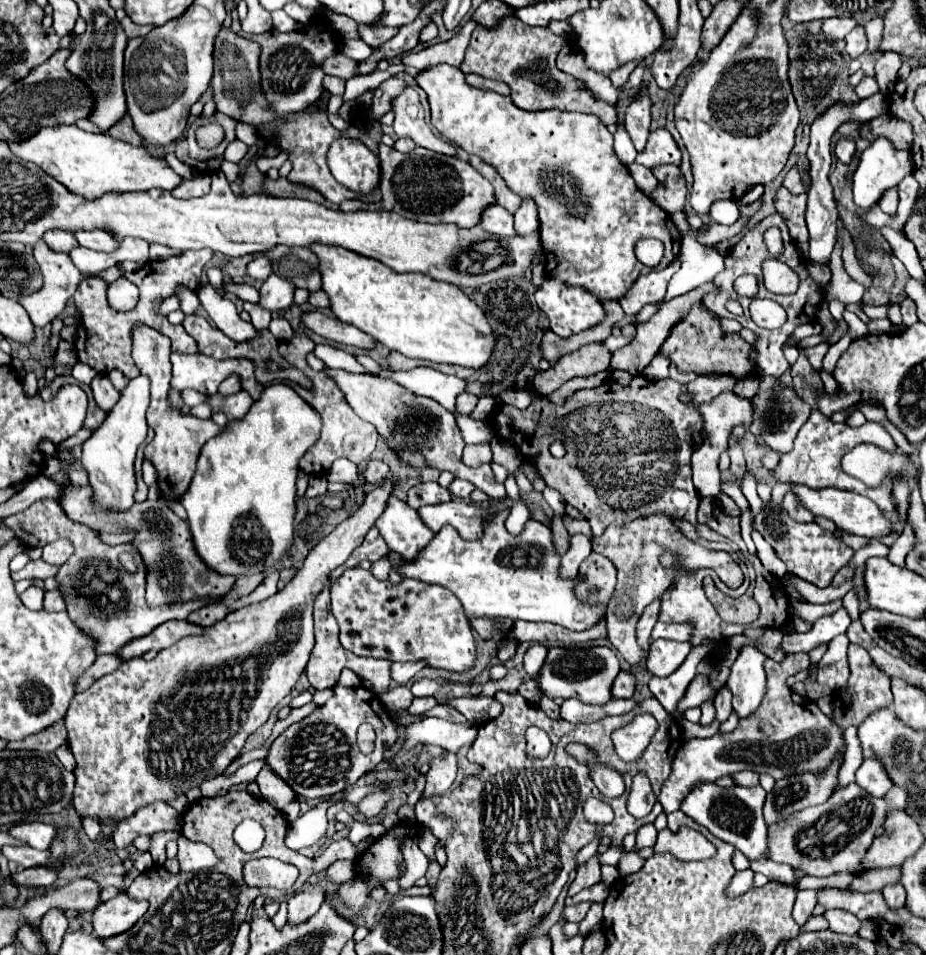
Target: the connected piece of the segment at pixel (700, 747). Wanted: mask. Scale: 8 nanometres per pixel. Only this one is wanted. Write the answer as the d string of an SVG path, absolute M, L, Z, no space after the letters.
M787 655L781 663L775 661L767 661L765 671L767 671L767 693L763 697L763 703L759 705L759 709L755 713L751 713L749 717L741 719L737 729L733 729L731 733L717 733L709 739L687 739L683 743L683 747L677 751L675 757L675 765L673 765L673 773L671 777L663 783L663 789L659 793L659 803L663 805L665 813L677 811L681 801L687 797L687 793L697 785L697 783L713 783L715 779L727 775L727 773L735 773L735 771L755 771L755 773L767 773L775 779L781 779L781 773L813 773L813 775L823 775L827 771L827 767L837 759L845 755L847 743L845 737L839 729L837 723L833 723L829 717L825 717L821 713L821 709L815 705L815 701L801 697L797 693L793 693L787 685L787 677L799 673L801 669L809 669L811 661L809 655Z

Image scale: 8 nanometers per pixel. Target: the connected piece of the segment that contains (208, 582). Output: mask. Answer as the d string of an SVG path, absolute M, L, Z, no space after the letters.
M67 485L67 497L63 497L61 505L67 511L71 521L83 523L97 533L125 533L133 531L135 537L131 545L141 553L143 563L147 567L147 605L175 605L195 601L199 597L221 597L231 591L235 577L219 577L211 573L211 569L203 567L199 555L195 553L191 533L187 531L187 523L179 519L163 501L143 501L135 503L127 513L99 513L99 509L91 509L91 487L73 487Z

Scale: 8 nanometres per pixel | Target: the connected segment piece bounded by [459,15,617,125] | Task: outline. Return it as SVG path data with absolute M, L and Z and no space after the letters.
M509 15L509 17L501 17L495 27L485 27L485 25L475 27L465 59L459 65L459 69L463 73L479 73L489 79L505 81L511 87L511 99L519 109L581 111L581 113L597 115L605 125L617 123L615 107L603 105L603 101L595 101L583 89L583 81L555 67L555 57L565 43L567 43L565 37L553 35L547 27L529 27L523 21L519 21L515 15Z

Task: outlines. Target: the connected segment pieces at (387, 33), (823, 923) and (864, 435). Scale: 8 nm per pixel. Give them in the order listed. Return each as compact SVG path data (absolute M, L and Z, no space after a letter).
M359 27L359 35L369 47L377 49L379 45L395 36L398 30L398 27Z
M811 915L809 921L801 927L801 931L821 931L821 929L827 929L829 923L823 915Z
M813 411L807 419L807 423L803 425L803 429L797 433L793 449L785 455L781 455L779 463L775 469L771 469L771 477L779 483L803 483L807 487L813 489L821 489L821 487L837 487L837 489L845 489L845 491L855 491L859 495L869 497L871 501L875 501L875 505L885 511L885 513L893 513L893 497L891 497L891 481L883 481L881 487L877 489L869 489L865 487L861 481L855 481L853 477L849 477L847 473L841 471L841 457L851 451L855 445L859 445L859 441L869 441L879 445L881 449L887 451L895 451L895 441L891 439L891 435L887 433L887 429L881 423L875 421L867 421L861 427L849 427L847 423L833 423L829 417L825 417L819 411Z

